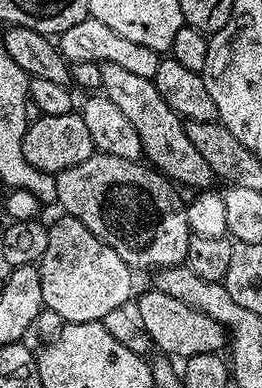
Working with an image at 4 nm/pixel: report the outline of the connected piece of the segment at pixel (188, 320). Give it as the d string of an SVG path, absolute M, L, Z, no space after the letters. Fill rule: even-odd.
M155 287L150 288L150 293L145 293L135 301L135 310L138 313L138 322L146 336L152 341L162 354L168 354L173 359L184 359L191 355L216 353L224 350L227 345L227 331L211 315L203 315L195 307L187 307L187 303L179 303L172 295L163 295Z

